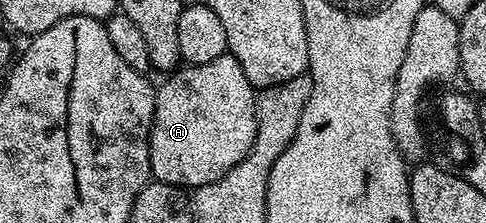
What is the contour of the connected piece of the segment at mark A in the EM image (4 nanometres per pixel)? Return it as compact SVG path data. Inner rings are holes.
M231 52L210 60L210 64L185 65L169 73L156 92L152 131L148 133L148 151L152 178L181 188L205 186L230 172L250 152L256 139L257 91L246 80L242 64Z

